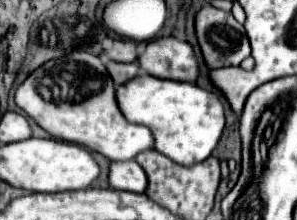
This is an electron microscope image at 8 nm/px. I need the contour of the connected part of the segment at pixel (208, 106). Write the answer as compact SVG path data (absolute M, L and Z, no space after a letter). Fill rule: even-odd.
M140 73L132 81L126 81L126 85L116 87L116 101L128 121L142 123L154 133L156 151L184 167L208 159L224 129L224 107L218 95L196 87L194 83L166 81Z

